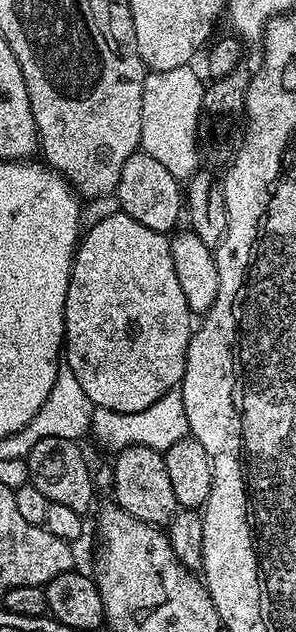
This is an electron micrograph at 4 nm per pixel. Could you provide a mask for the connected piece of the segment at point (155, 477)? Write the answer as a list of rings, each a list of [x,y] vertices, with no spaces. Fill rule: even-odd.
[[[128,445],[119,451],[112,463],[113,503],[122,508],[132,518],[155,526],[169,525],[174,513],[179,511],[176,502],[176,490],[172,490],[172,482],[168,478],[168,466],[165,455],[156,449],[144,445]]]

